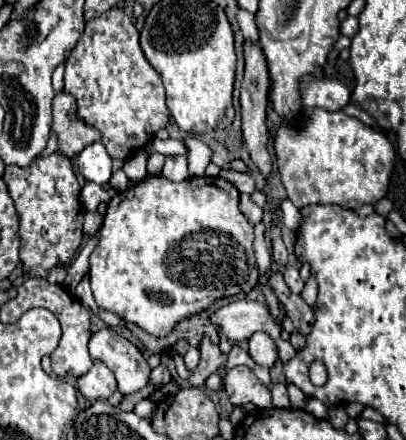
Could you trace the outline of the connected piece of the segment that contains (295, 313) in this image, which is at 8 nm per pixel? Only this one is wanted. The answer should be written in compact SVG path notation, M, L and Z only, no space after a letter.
M275 273L271 277L271 285L279 297L279 301L285 305L287 309L287 315L289 319L293 321L295 329L301 333L301 335L309 335L309 331L313 329L313 323L315 323L315 313L313 309L299 297L299 295L293 295L289 293L285 281L283 281L283 275L281 273Z

